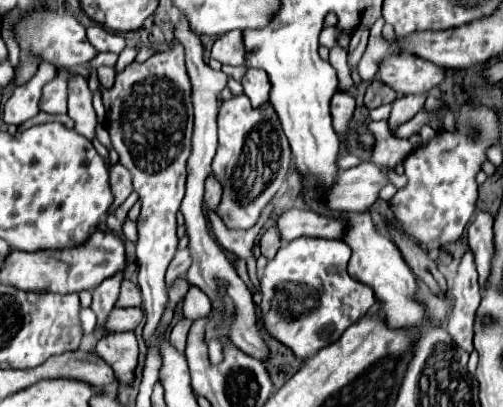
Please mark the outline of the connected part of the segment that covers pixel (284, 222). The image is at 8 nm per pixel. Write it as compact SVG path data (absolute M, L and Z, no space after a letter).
M293 207L293 209L283 211L275 225L283 243L289 243L303 235L339 239L343 237L343 231L345 231L345 225L341 221L317 215L311 209L303 209L303 207L299 209Z

